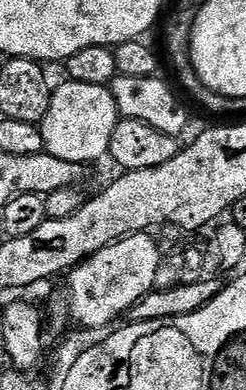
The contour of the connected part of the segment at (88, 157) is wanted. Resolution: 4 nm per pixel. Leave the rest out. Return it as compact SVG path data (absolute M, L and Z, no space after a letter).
M68 79L62 81L61 86L53 89L51 107L40 124L45 152L55 155L55 159L67 159L67 163L78 167L89 165L100 157L108 158L111 135L119 120L112 88Z

